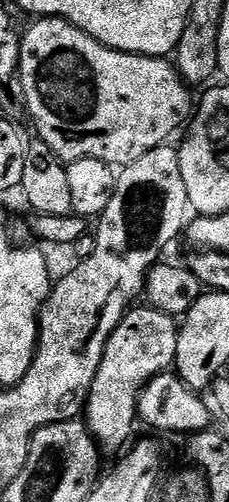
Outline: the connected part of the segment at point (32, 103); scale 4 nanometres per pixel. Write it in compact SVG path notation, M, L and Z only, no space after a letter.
M41 16L34 22L37 23L29 31L21 34L19 76L28 121L33 121L38 136L45 141L44 149L53 157L66 164L90 158L124 168L156 146L166 145L169 137L186 125L195 98L189 95L190 87L181 79L172 61L113 50L62 18Z

